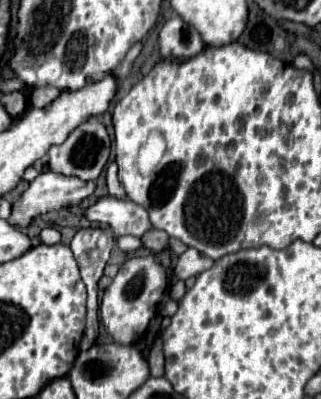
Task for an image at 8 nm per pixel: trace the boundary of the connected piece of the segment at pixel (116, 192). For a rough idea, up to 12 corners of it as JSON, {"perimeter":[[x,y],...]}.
{"perimeter":[[108,164],[108,192],[114,198],[126,198],[118,182],[118,166]]}

